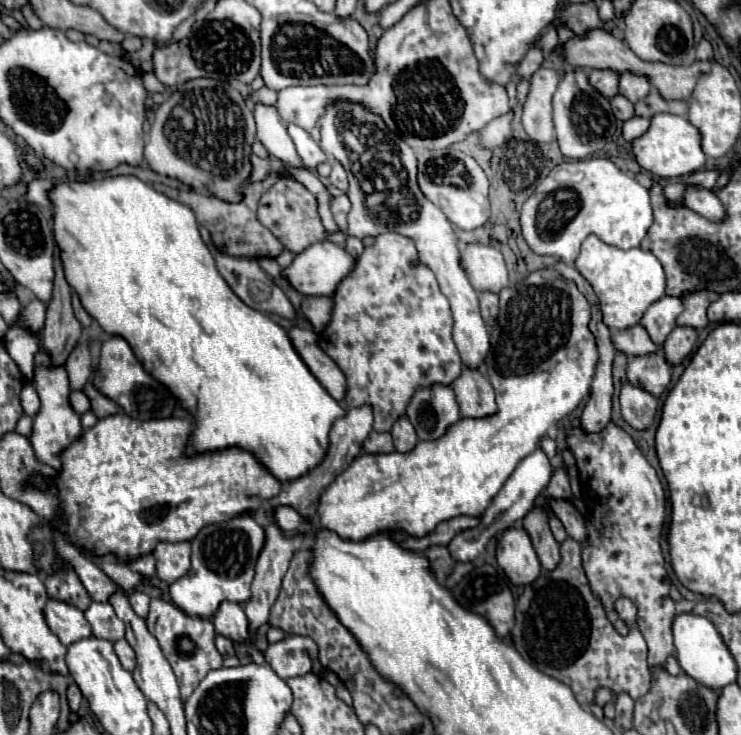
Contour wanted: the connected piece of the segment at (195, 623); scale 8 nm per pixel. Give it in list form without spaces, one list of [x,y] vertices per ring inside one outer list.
[[[156,598],[150,602],[150,614],[146,618],[146,624],[148,624],[148,630],[154,634],[154,638],[158,640],[166,660],[170,662],[170,666],[178,678],[182,702],[188,700],[188,696],[194,692],[194,688],[204,678],[204,674],[208,674],[210,670],[222,668],[222,656],[214,646],[216,630],[212,626],[212,620],[190,618],[172,602],[164,602],[164,600]]]

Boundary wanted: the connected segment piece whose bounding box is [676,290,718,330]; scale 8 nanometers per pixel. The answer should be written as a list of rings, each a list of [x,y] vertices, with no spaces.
[[[702,290],[702,292],[694,292],[690,296],[684,298],[684,312],[680,314],[680,318],[676,320],[678,326],[692,326],[692,328],[706,328],[708,318],[706,318],[706,308],[710,306],[712,300],[716,300],[718,294]]]

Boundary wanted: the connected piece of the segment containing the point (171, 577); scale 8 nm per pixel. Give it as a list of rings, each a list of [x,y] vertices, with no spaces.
[[[160,542],[154,548],[154,558],[156,558],[156,574],[164,582],[174,582],[182,578],[190,570],[190,542]]]

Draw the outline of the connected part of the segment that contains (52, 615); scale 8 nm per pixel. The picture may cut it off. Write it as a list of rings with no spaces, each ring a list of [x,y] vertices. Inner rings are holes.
[[[50,598],[44,608],[44,620],[64,646],[92,634],[84,614],[76,610],[76,606],[68,606],[68,602],[56,602],[54,598]]]

